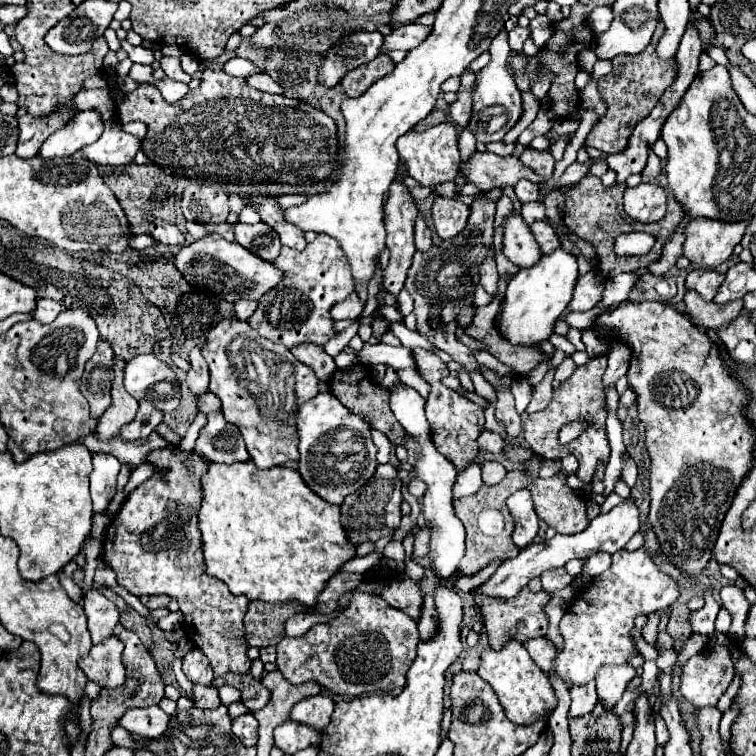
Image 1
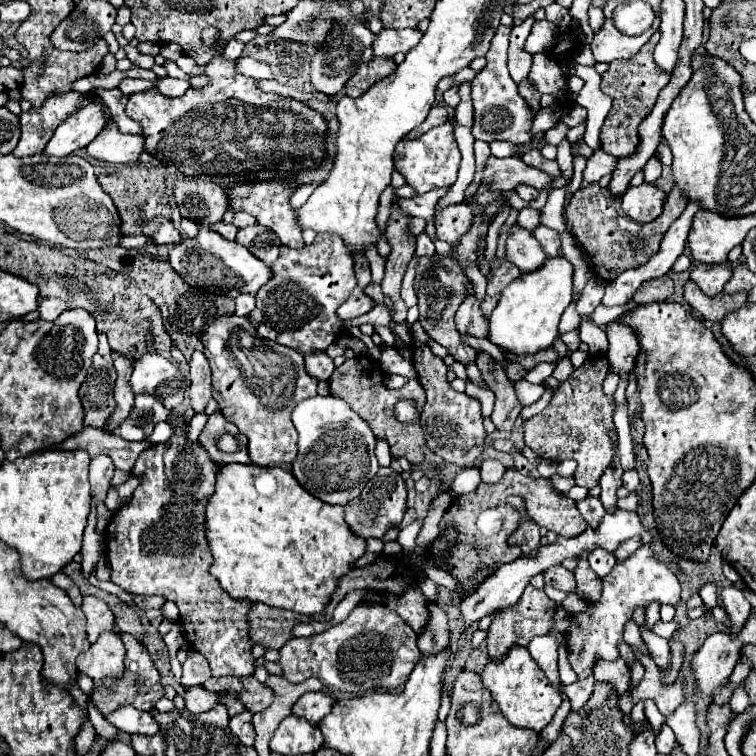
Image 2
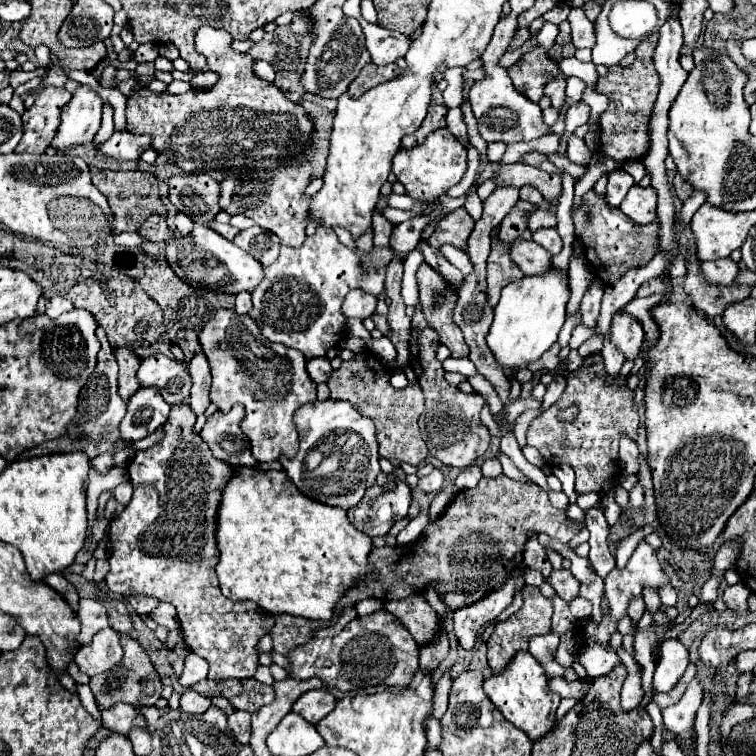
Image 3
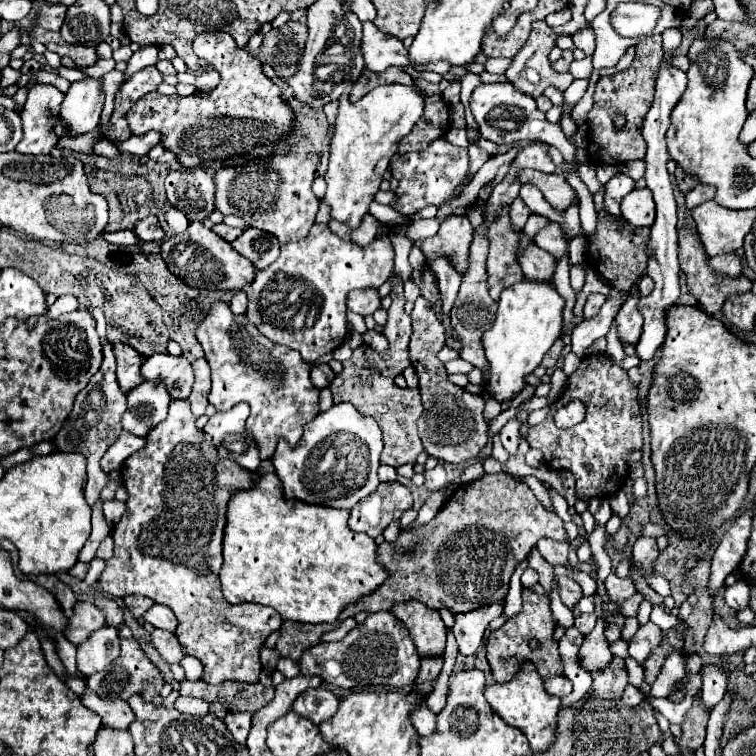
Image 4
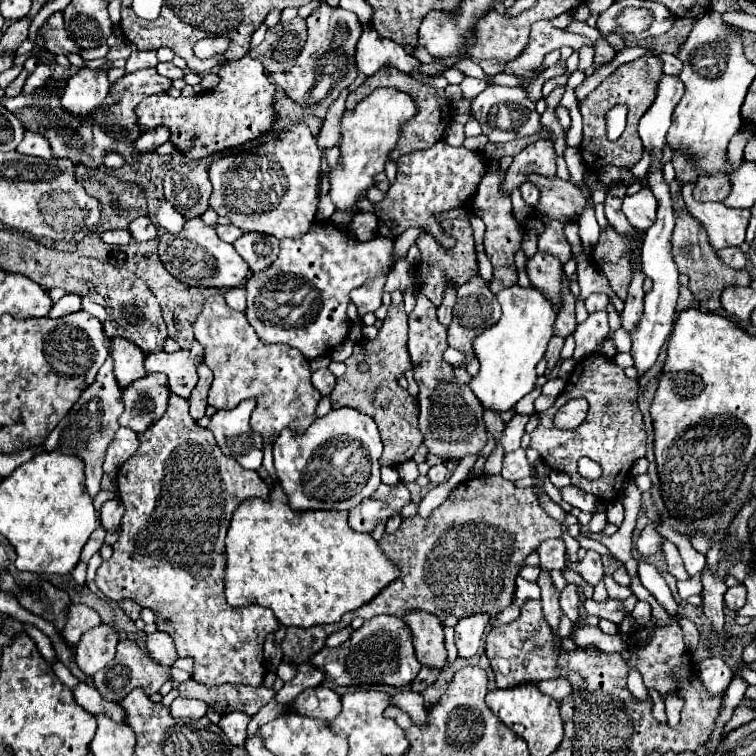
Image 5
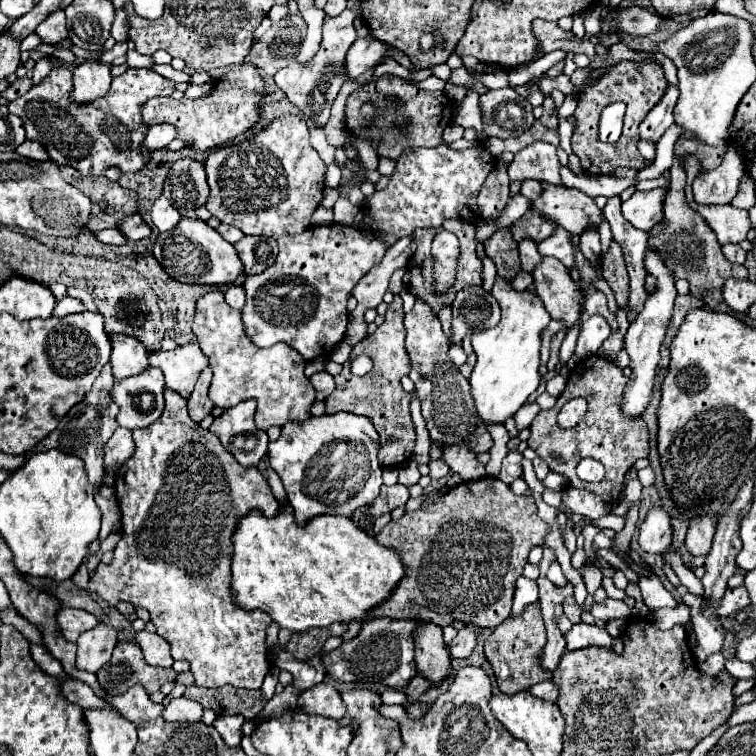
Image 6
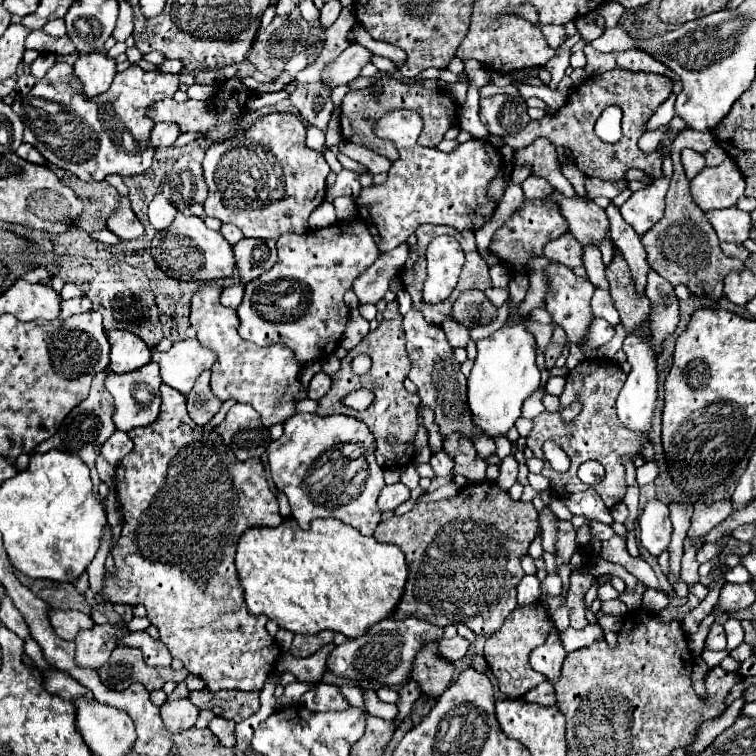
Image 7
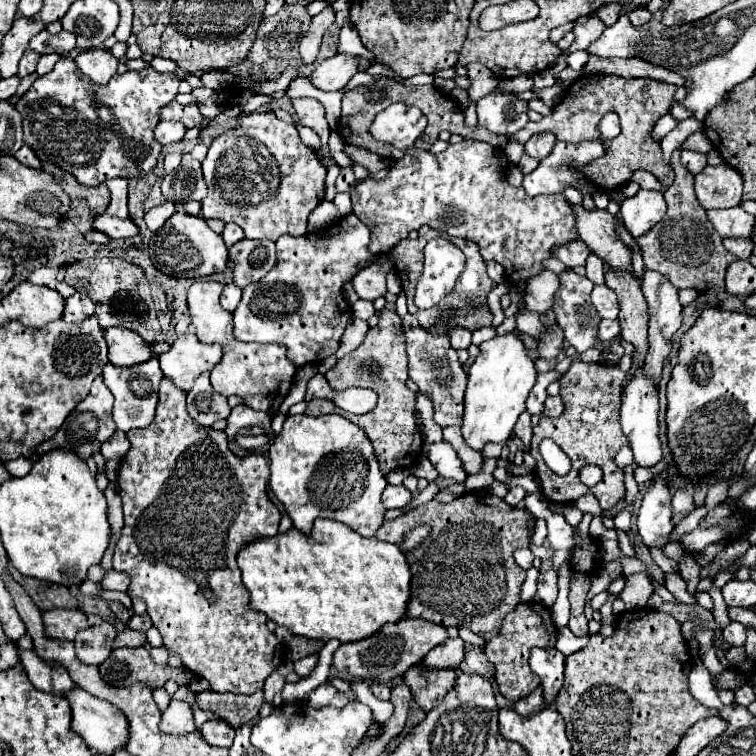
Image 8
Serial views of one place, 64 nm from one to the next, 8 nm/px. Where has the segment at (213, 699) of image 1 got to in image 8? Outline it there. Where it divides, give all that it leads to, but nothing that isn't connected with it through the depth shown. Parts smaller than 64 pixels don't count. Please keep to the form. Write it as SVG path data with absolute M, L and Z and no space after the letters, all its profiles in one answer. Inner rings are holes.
M172 700L168 704L168 708L162 712L160 728L166 734L188 734L188 732L196 730L192 706L182 700Z

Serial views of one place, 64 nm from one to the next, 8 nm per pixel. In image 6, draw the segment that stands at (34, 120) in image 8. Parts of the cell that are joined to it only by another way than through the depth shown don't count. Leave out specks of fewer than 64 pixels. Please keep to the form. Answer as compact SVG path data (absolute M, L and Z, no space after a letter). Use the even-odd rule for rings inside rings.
M56 68L38 86L32 86L24 96L10 102L8 110L24 120L28 140L38 140L46 146L50 160L62 166L74 166L82 176L100 176L108 166L118 166L122 172L136 172L150 158L150 152L142 148L148 128L142 122L140 106L154 96L170 96L174 92L174 82L162 78L154 70L128 68L122 76L112 80L111 87L106 96L93 102L98 108L92 104L72 104L72 72ZM44 102L54 110L36 108Z

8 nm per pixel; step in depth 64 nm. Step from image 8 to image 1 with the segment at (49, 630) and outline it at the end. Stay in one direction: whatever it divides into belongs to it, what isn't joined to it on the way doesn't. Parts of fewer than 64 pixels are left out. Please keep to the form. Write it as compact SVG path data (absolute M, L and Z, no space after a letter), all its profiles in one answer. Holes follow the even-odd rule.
M98 588L86 592L86 602L84 602L84 612L88 618L88 630L92 634L92 642L98 644L112 636L114 626L120 620L118 608L110 598L106 598Z

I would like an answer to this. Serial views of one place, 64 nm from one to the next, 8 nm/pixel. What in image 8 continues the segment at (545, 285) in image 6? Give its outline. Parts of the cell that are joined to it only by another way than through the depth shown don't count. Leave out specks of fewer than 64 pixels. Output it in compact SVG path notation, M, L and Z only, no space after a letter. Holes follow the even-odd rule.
M572 270L560 272L558 278L560 278L560 288L554 294L552 312L556 314L556 322L564 330L564 336L570 342L570 346L574 346L576 352L584 352L584 350L592 348L598 342L596 340L596 330L598 330L600 316L596 314L596 310L594 310L594 306L590 302L590 292L592 292L594 284L586 276L578 276Z

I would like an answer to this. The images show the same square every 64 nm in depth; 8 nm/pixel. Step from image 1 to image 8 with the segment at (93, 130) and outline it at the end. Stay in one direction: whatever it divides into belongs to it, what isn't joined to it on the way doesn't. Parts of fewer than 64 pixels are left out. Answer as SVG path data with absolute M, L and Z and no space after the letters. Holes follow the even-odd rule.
M94 48L94 50L80 52L76 56L76 66L84 76L92 80L94 86L106 86L110 78L116 74L118 60L110 54L110 50Z

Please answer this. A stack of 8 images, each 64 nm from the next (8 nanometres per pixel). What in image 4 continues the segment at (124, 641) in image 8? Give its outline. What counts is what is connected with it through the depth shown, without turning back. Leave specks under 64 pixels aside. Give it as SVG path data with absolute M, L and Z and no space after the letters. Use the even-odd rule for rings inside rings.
M156 628L152 632L152 642L166 662L174 664L174 662L180 662L186 656L176 636L168 630L158 630Z

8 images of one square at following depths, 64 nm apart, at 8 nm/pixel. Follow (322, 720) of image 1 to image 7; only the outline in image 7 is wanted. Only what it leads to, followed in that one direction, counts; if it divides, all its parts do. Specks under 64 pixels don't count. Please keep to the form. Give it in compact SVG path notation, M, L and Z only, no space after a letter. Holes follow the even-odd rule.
M318 682L306 694L302 694L300 704L312 712L330 712L330 710L346 710L348 702L340 694L340 688Z

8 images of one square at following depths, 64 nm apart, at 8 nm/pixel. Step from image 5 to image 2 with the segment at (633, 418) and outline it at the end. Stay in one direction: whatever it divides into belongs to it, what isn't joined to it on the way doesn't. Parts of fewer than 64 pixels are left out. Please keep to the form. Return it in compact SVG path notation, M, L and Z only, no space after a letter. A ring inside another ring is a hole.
M592 354L588 360L576 368L566 382L554 392L550 404L534 418L524 422L524 440L540 458L550 462L562 462L572 458L578 462L574 480L578 486L594 488L612 462L612 440L608 432L614 428L612 412L616 408L614 400L602 392L602 382L608 374L608 360L602 354Z

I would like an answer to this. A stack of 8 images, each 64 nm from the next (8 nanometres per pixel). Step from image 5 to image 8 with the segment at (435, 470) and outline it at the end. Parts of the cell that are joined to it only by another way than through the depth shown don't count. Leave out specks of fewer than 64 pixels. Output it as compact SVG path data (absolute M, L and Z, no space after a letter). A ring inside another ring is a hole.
M446 442L430 444L428 446L428 460L438 470L440 476L452 478L452 480L458 480L458 482L466 480L466 472L462 470L462 462L456 456L454 448L450 448L450 444L446 444Z

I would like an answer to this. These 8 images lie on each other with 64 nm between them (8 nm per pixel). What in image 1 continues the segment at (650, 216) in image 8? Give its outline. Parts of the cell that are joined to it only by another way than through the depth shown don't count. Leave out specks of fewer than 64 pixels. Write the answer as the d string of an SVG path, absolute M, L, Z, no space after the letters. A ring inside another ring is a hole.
M642 182L624 192L624 212L642 224L660 222L666 214L666 190L658 184Z

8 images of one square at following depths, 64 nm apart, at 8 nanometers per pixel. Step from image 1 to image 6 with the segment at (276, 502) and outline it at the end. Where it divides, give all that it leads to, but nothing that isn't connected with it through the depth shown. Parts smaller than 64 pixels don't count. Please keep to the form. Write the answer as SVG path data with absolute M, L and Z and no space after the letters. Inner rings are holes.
M282 504L278 508L278 514L270 516L270 518L262 516L262 510L252 510L250 514L244 514L238 520L236 528L234 528L232 546L234 546L234 554L232 554L232 584L230 584L230 590L232 590L234 604L242 606L244 610L256 610L256 608L264 610L264 612L268 612L272 616L274 622L280 624L280 628L288 628L290 632L306 632L310 628L324 628L324 626L330 626L332 622L350 622L354 618L366 620L366 610L378 606L394 590L398 580L404 576L404 568L402 568L402 562L400 562L400 556L394 550L388 550L388 548L380 546L372 534L356 528L352 524L352 520L348 520L346 516L328 516L328 514L326 516L314 516L304 526L298 526L288 504Z

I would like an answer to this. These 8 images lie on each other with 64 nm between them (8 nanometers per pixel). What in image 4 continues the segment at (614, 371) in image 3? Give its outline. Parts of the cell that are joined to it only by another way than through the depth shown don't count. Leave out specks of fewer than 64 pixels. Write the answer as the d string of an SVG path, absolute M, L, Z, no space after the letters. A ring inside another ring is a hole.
M613 322L610 330L605 336L607 341L607 348L605 350L605 355L608 359L615 365L620 365L622 360L626 357L624 349L618 340L618 334L616 330L616 323Z

